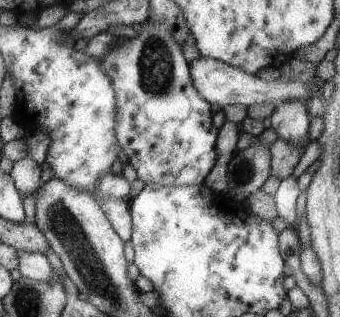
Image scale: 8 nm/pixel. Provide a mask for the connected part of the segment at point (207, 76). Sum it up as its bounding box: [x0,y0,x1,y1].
[189,57,316,108]

